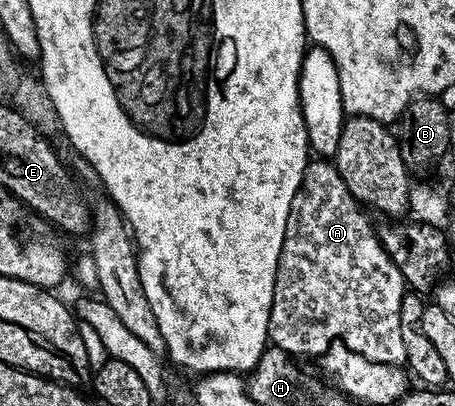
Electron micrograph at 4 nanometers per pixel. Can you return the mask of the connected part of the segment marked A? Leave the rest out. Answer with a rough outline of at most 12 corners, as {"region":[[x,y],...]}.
{"region":[[329,159],[307,163],[268,340],[405,365],[408,285]]}

